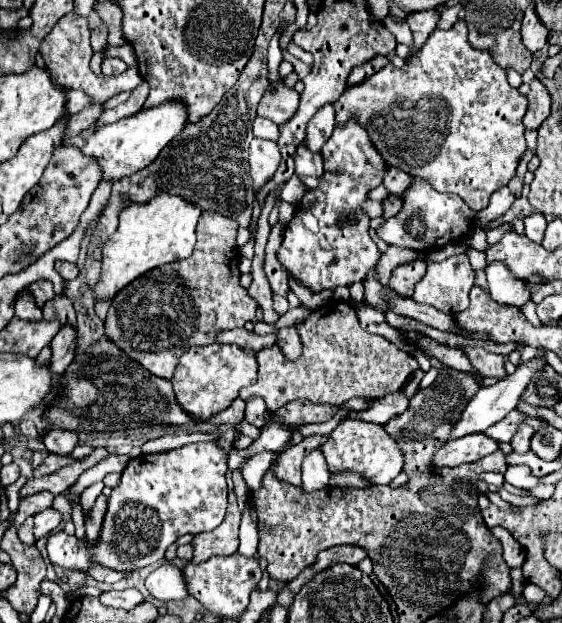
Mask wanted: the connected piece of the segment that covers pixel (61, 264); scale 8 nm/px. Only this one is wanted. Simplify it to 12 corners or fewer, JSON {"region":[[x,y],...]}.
{"region":[[56,260],[54,266],[64,280],[78,276],[78,266]]}

